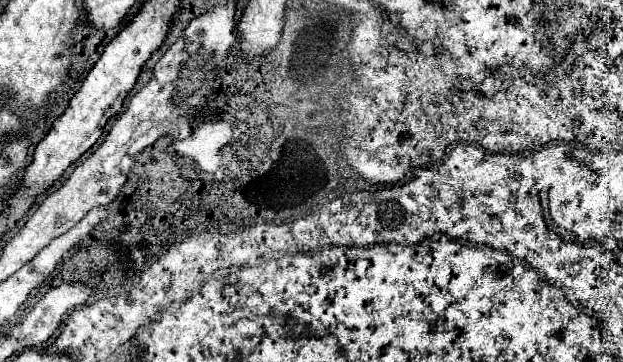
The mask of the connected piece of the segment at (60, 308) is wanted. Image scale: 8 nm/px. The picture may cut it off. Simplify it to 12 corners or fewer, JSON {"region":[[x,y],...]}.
{"region":[[84,284],[52,288],[20,328],[32,330],[32,346],[46,342],[62,316],[90,298]]}

